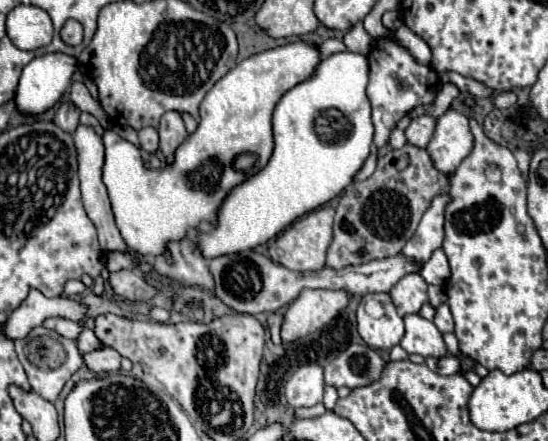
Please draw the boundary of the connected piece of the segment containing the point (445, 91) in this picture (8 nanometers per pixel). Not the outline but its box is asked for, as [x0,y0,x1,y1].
[409,84,460,119]

